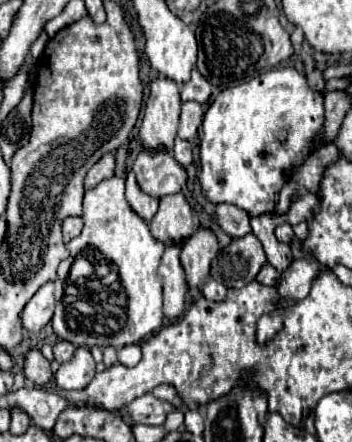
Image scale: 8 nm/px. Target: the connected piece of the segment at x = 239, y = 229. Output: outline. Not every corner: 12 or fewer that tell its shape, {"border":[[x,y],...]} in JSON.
{"border":[[218,205],[218,225],[230,237],[250,231],[250,215],[236,205]]}

